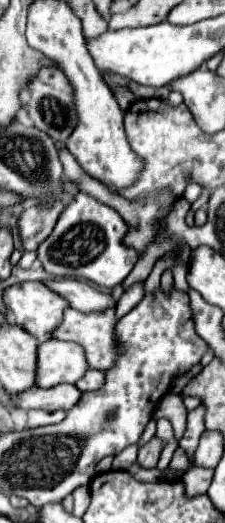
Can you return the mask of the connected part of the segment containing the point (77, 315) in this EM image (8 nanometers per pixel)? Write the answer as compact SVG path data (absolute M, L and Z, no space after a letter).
M74 308L64 310L64 322L56 328L54 336L84 346L90 368L106 372L120 358L120 344L114 334L118 318L114 313L115 308L104 314L82 314Z

